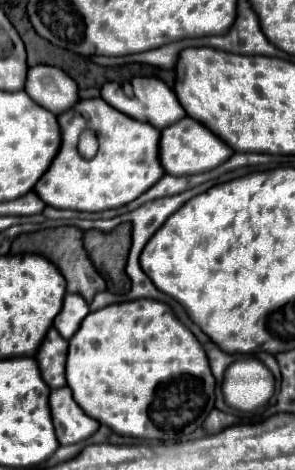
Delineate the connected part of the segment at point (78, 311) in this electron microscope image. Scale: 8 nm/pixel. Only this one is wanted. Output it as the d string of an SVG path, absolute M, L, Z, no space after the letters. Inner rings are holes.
M67 294L65 296L65 304L63 304L63 310L57 314L53 326L57 328L57 332L63 338L69 340L79 330L83 318L87 314L89 314L89 306L87 306L85 298L81 294Z

